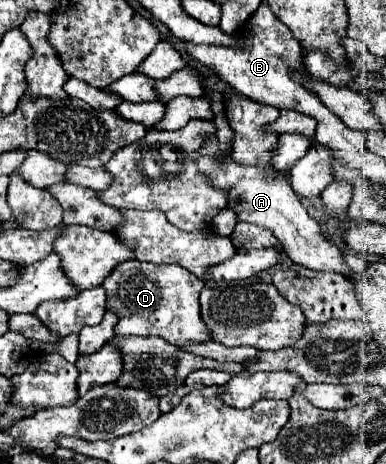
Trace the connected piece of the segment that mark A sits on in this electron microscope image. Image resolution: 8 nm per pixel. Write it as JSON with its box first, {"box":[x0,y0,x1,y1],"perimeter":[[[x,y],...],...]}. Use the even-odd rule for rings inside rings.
{"box":[198,91,352,275],"perimeter":[[[206,91],[206,93],[212,97],[212,109],[216,113],[214,123],[216,123],[218,131],[216,131],[214,139],[204,143],[204,147],[200,151],[202,157],[198,159],[198,167],[202,173],[212,177],[216,187],[232,187],[228,193],[228,207],[238,213],[240,221],[256,223],[256,225],[262,225],[262,227],[268,227],[270,231],[274,231],[276,239],[280,241],[280,245],[284,245],[284,251],[290,255],[290,259],[294,263],[298,263],[306,269],[314,269],[314,271],[336,271],[342,275],[352,273],[352,269],[342,261],[340,249],[326,239],[320,223],[314,217],[310,217],[308,211],[302,207],[300,199],[292,191],[286,177],[268,179],[268,177],[264,177],[262,167],[244,167],[244,165],[238,165],[236,161],[232,161],[232,157],[228,155],[232,151],[232,131],[228,129],[226,117],[224,117],[222,95],[216,91]],[[218,159],[222,161],[222,165],[216,163]]]}

